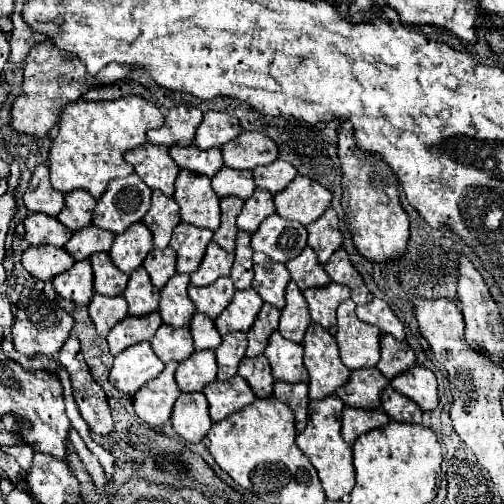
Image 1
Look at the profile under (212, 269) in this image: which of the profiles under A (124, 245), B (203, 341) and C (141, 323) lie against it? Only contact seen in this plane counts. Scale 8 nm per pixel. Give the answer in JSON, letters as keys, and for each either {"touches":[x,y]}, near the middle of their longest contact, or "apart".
{"A":"apart","B":"apart","C":"apart"}

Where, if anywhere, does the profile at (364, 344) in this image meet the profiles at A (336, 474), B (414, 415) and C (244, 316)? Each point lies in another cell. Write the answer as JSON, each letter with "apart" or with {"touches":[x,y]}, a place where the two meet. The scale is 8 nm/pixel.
{"A":"apart","B":"apart","C":"apart"}

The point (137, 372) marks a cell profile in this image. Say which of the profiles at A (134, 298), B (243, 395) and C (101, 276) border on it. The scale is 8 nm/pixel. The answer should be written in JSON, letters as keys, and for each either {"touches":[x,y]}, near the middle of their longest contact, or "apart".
{"A":"apart","B":"apart","C":"apart"}

